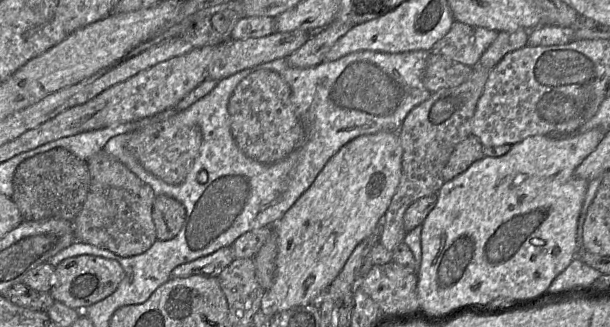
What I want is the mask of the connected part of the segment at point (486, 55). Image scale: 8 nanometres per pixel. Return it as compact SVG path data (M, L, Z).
M519 29L513 32L500 31L497 39L480 57L477 66L492 69L508 53L527 45L529 31Z

